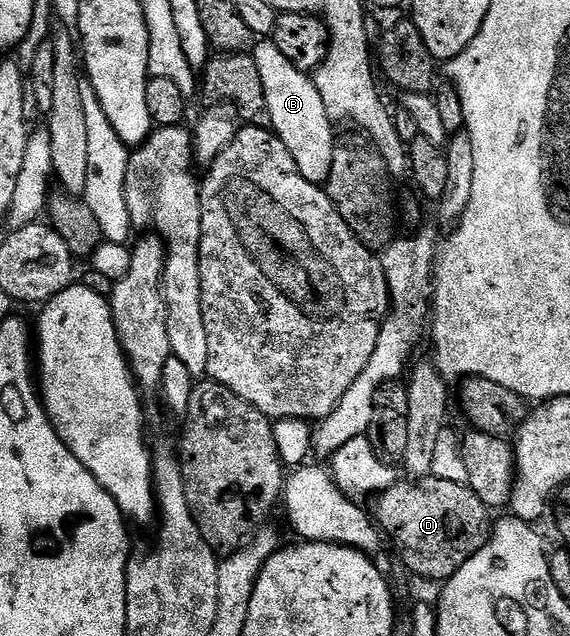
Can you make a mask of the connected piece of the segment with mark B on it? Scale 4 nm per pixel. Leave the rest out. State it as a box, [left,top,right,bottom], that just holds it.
[251,41,338,184]

